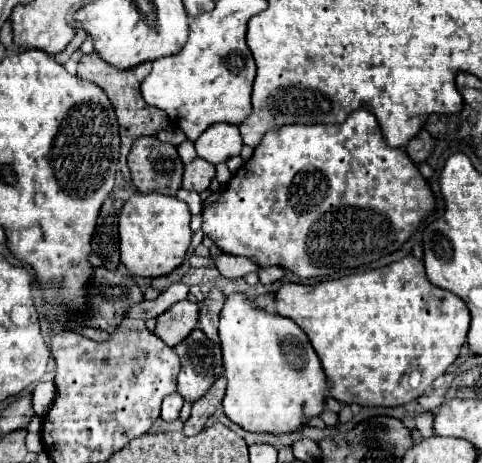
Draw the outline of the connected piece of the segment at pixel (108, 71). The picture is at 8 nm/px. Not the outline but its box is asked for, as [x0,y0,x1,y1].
[77,52,169,182]

